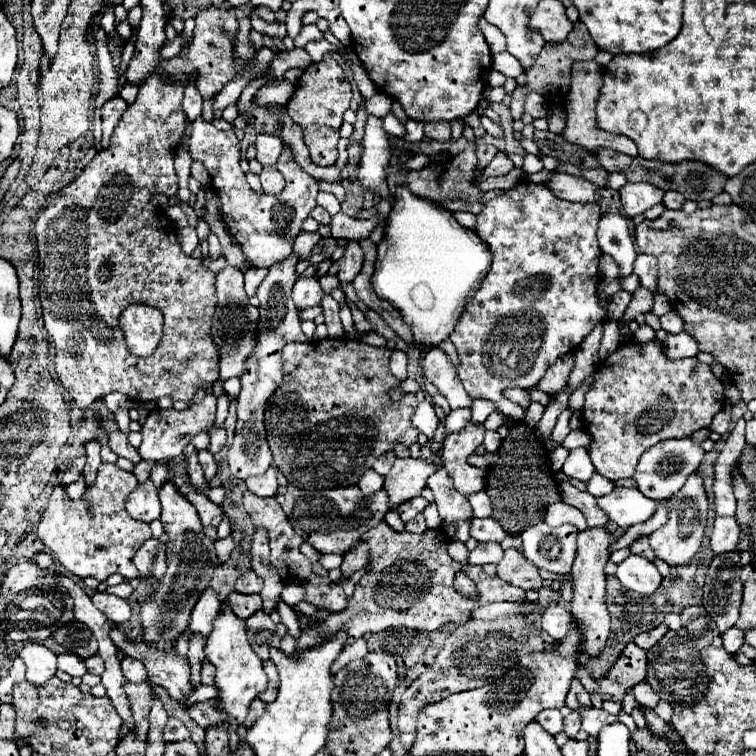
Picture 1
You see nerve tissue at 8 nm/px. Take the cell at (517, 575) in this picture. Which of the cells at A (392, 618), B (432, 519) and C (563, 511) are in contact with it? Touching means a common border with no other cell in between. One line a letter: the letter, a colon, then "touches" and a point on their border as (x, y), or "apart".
A: touches (510, 583)
B: apart
C: apart

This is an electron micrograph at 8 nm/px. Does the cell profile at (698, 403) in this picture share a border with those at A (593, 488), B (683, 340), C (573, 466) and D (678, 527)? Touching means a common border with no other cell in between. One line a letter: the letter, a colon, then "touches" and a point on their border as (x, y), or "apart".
A: touches (603, 476)
B: touches (673, 359)
C: touches (591, 460)
D: apart

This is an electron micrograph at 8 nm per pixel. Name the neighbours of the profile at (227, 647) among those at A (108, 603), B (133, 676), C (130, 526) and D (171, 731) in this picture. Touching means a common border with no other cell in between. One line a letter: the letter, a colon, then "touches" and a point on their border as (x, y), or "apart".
A: apart
B: apart
C: apart
D: apart

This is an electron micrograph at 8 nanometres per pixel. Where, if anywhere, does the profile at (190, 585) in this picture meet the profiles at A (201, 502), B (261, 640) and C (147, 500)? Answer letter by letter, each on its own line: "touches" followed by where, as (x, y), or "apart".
A: touches (195, 508)
B: apart
C: touches (160, 503)

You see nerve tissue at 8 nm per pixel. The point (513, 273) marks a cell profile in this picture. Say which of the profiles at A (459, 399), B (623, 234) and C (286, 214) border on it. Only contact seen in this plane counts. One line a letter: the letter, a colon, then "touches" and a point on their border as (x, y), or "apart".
A: touches (463, 385)
B: touches (596, 234)
C: apart

